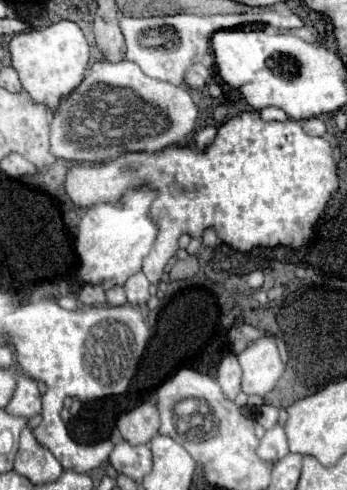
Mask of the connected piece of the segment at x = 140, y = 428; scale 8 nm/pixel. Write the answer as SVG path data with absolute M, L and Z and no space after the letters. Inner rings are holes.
M145 401L143 405L121 415L117 421L121 437L131 445L149 443L157 435L157 427L159 427L159 413L155 401Z

